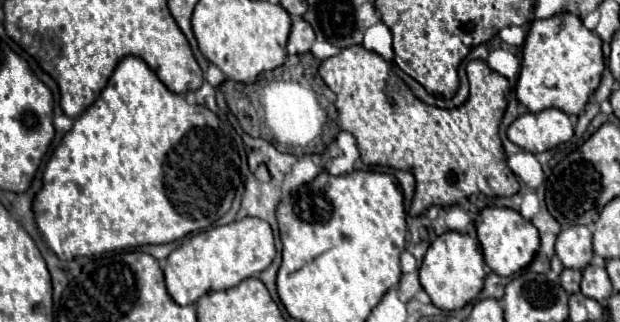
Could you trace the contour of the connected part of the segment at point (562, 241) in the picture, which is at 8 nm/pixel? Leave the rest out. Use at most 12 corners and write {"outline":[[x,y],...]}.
{"outline":[[586,225],[560,231],[556,255],[570,269],[584,269],[592,251]]}

